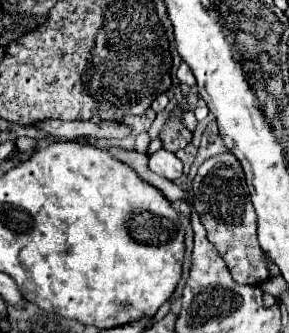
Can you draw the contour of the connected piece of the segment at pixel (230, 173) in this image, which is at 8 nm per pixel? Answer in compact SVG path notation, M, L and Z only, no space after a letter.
M232 153L216 155L204 161L192 181L194 191L194 207L200 215L202 225L206 227L208 241L218 249L222 259L228 263L230 273L236 283L242 285L260 285L268 279L266 255L258 247L256 239L256 215L250 201L250 191L244 179L242 165L234 159Z

